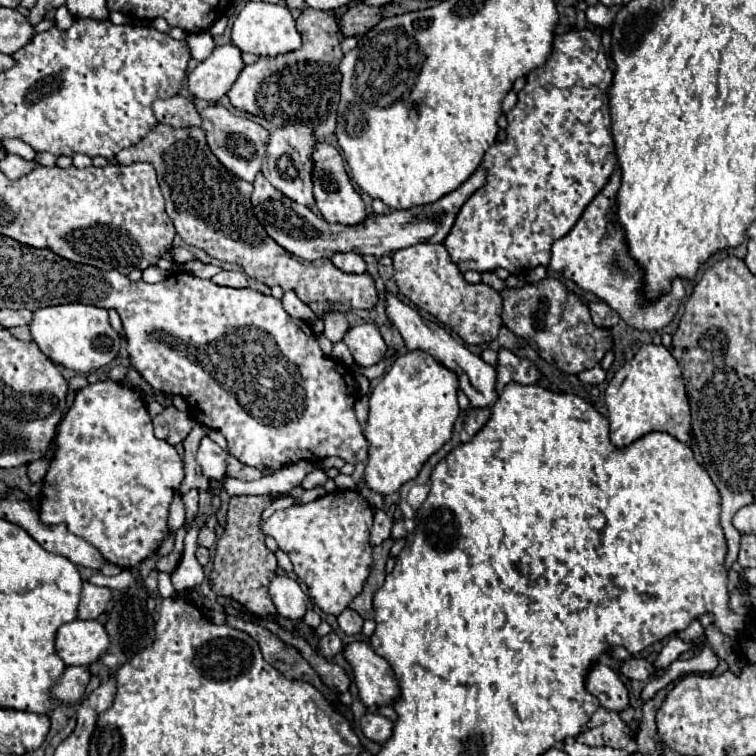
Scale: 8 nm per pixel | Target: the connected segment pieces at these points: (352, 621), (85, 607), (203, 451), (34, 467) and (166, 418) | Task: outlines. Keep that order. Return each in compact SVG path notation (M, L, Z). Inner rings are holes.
M343 610L343 614L337 618L339 620L339 626L345 634L349 636L357 636L361 634L361 628L363 628L363 618L355 612L355 610Z
M85 582L83 592L81 592L77 618L79 620L97 620L105 612L109 598L111 598L109 588L101 588L101 586L93 586L93 584Z
M205 436L197 450L197 462L203 470L203 476L209 480L221 480L225 476L225 456L227 452L221 450L209 436Z
M35 460L35 462L31 462L29 472L27 472L31 482L43 482L43 478L45 478L45 474L49 470L49 464L51 464L51 460Z
M167 406L159 416L153 418L155 436L159 440L169 442L171 446L181 444L187 438L187 434L191 432L193 426L195 426L193 418L187 412L181 412L173 406Z

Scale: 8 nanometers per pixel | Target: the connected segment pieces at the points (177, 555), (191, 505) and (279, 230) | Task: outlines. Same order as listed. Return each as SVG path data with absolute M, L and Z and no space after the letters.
M179 528L179 530L175 532L175 548L173 548L173 552L167 554L167 556L163 556L163 558L157 562L157 570L171 574L171 572L177 568L177 564L179 564L179 560L181 560L181 554L183 554L183 536L185 536L185 528Z
M191 490L187 494L183 494L183 502L185 502L185 510L187 510L187 524L193 522L193 518L197 516L199 508L199 492Z
M479 166L469 180L465 180L457 190L445 194L433 204L425 206L415 206L411 210L395 210L387 216L377 216L369 214L365 222L357 226L343 226L343 224L329 224L321 216L317 216L311 208L301 206L293 200L289 200L285 194L281 194L263 174L257 174L253 182L253 194L251 194L251 204L255 210L255 216L259 218L261 226L267 230L267 234L283 246L287 252L295 254L297 258L303 260L317 260L317 258L331 258L333 254L339 252L355 252L355 254L371 254L371 256L385 256L395 250L419 244L419 242L429 242L429 244L439 244L447 238L451 232L451 226L461 210L461 206L467 202L467 198L483 188L487 182L487 170Z

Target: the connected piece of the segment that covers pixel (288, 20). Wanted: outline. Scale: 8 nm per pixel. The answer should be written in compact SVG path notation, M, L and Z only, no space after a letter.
M249 2L233 22L231 40L241 52L271 56L271 58L277 54L295 52L301 46L301 36L295 28L295 18L291 16L289 8L281 4L269 4L269 2Z

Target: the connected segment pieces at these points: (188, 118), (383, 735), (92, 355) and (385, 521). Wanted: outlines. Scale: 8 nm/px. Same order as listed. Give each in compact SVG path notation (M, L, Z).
M171 96L167 100L155 100L153 102L153 114L159 122L169 124L173 128L183 126L201 126L201 118L189 98L183 96Z
M367 712L363 718L361 718L361 730L363 734L373 740L373 742L379 742L379 744L385 744L391 734L393 734L393 722L381 714L373 714L373 712Z
M65 304L65 306L47 306L33 312L31 336L37 342L39 350L55 364L71 368L79 374L93 372L107 366L119 354L121 338L111 328L107 320L107 310L87 304Z
M375 510L375 524L371 528L369 544L379 546L383 540L387 540L391 534L391 526L393 526L393 520L383 510Z

